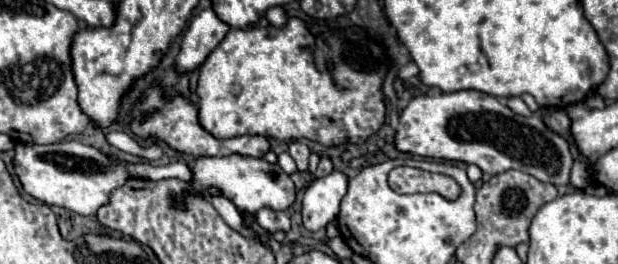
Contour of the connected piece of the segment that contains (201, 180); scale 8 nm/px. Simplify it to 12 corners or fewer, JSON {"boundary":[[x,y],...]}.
{"boundary":[[241,154],[189,164],[183,208],[209,190],[229,198],[251,226],[261,208],[287,210],[295,184],[279,164]]}

